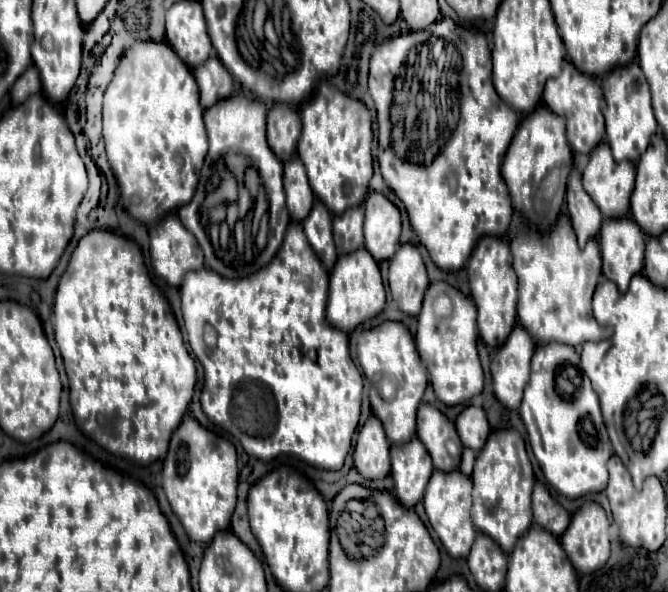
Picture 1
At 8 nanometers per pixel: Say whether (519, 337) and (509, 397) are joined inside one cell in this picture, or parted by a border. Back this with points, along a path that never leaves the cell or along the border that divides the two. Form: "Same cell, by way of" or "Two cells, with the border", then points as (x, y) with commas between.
Same cell, by way of (503, 365), (504, 391)

